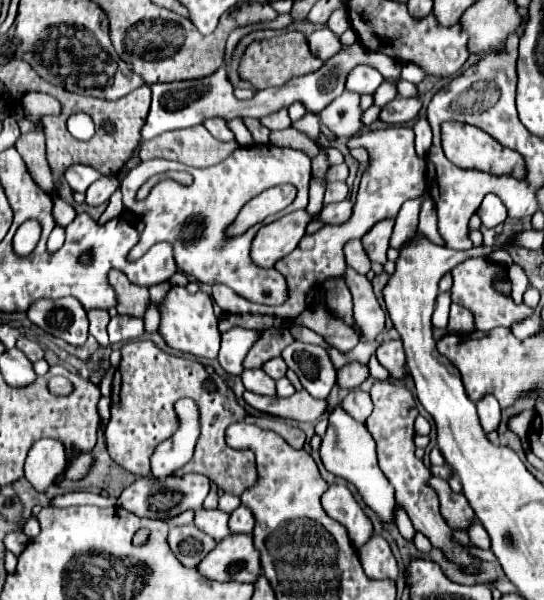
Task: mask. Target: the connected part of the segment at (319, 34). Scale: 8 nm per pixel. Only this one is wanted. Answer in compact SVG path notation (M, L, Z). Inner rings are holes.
M329 28L313 32L309 36L309 46L311 46L311 52L317 58L331 58L331 56L335 56L341 50L339 38Z

